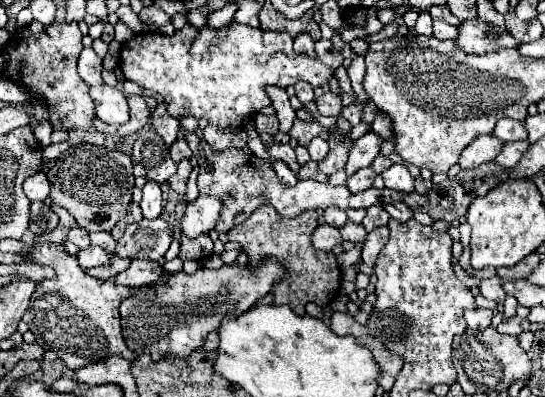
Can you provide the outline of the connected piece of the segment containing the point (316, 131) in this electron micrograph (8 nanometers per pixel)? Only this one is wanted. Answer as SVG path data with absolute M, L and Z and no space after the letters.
M296 119L294 125L292 125L292 131L290 131L290 137L298 139L300 145L306 147L314 137L328 139L330 137L330 131L324 129L318 121L302 121L302 119Z

